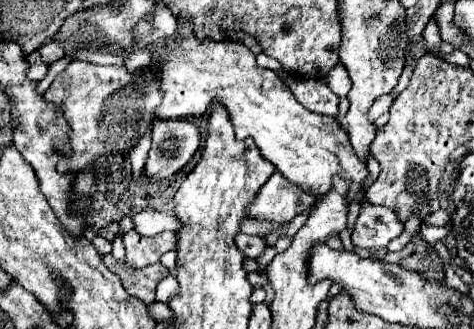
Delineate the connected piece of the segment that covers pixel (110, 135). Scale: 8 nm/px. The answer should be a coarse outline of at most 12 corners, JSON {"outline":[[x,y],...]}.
{"outline":[[75,59],[45,91],[71,127],[61,173],[131,151],[163,101],[153,69]]}

